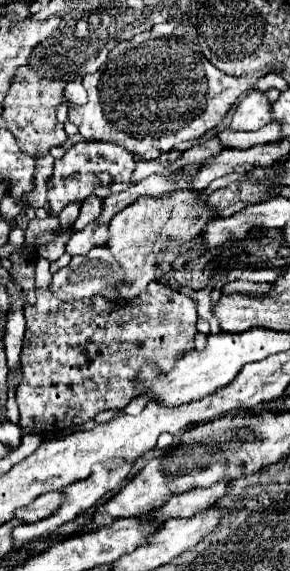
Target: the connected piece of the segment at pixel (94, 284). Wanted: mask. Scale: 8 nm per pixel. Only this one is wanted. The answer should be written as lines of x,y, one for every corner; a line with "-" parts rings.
97,247
85,257
73,257
71,263
51,279
51,293
61,301
93,297
99,291
121,281
123,271
111,257
109,249

